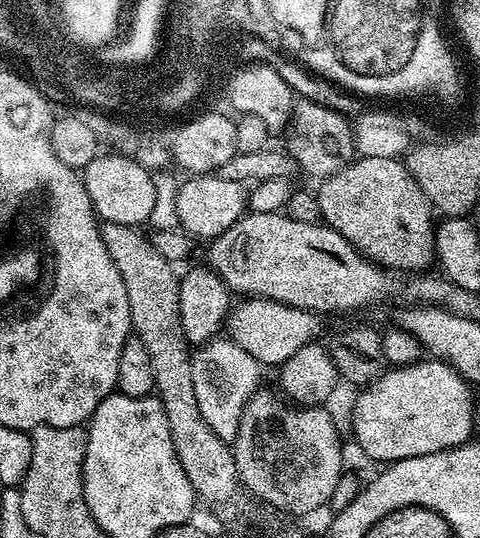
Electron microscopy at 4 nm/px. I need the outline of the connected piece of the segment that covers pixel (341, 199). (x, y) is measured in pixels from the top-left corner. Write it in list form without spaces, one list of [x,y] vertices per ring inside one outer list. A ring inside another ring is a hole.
[[[360,156],[321,183],[316,192],[323,223],[338,230],[368,260],[400,274],[420,274],[433,267],[436,259],[434,207],[400,158]]]

